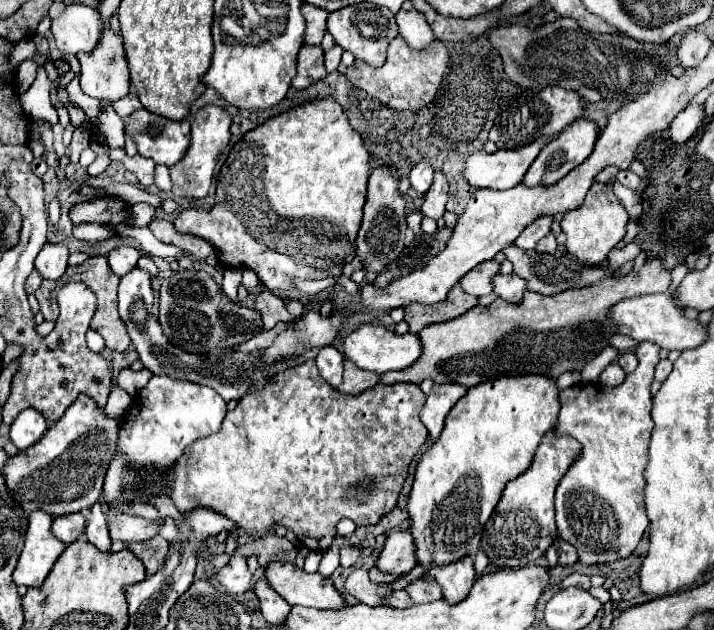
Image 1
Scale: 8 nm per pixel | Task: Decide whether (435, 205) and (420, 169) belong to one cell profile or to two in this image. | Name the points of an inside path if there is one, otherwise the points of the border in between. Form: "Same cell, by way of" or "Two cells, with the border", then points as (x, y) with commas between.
Two cells, with the border (422, 198), (427, 194), (427, 191), (429, 191), (429, 189), (431, 188), (436, 172)

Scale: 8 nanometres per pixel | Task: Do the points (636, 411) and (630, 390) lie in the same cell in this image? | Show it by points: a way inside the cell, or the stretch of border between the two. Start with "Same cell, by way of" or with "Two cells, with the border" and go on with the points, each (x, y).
Same cell, by way of (625, 399)

